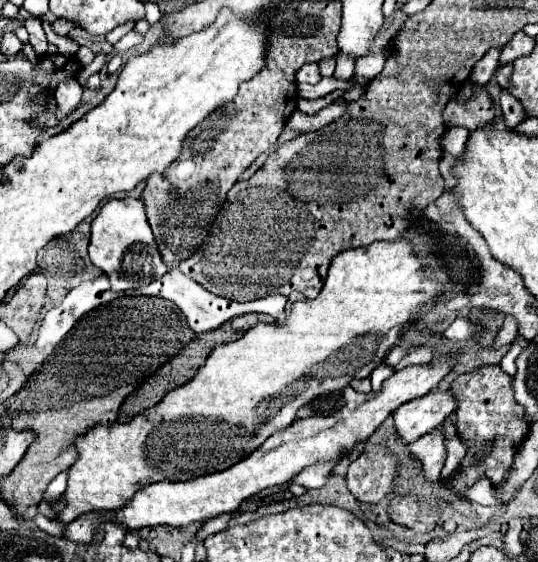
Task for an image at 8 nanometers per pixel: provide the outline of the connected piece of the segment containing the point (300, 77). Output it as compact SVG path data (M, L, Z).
M308 63L308 65L302 65L300 71L296 73L296 81L298 83L310 83L310 85L316 85L320 81L320 69L316 63Z

